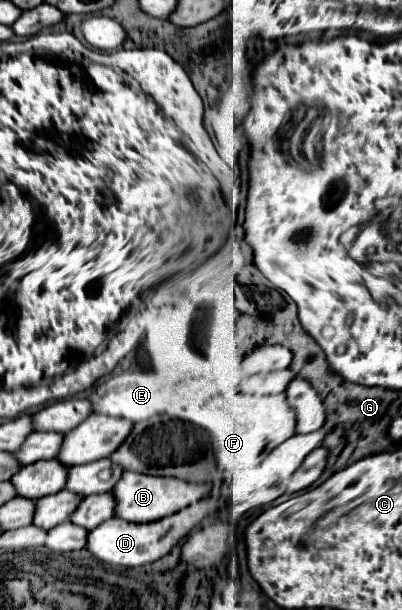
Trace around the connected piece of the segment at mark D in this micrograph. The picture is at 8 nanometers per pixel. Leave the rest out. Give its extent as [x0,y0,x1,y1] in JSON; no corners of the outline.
[85,499,219,567]

